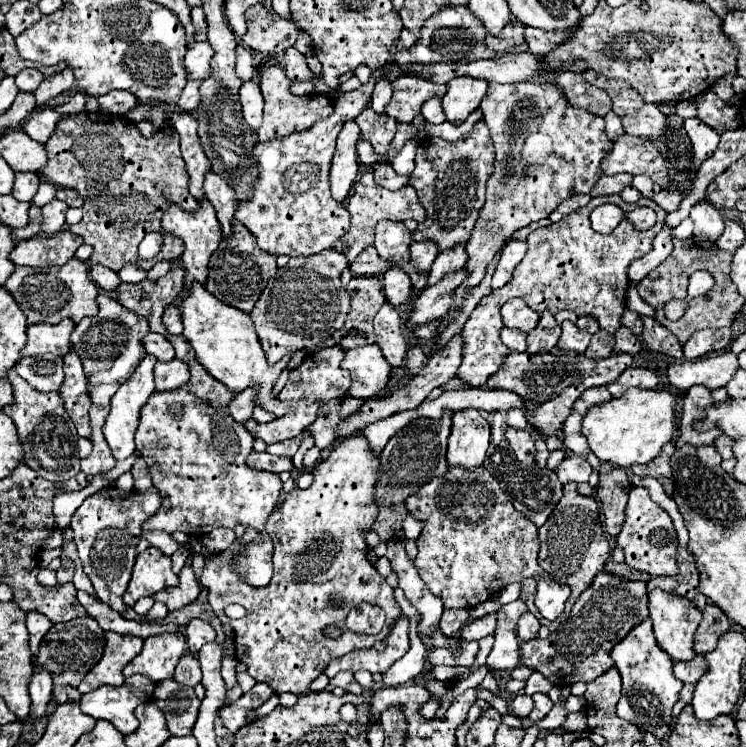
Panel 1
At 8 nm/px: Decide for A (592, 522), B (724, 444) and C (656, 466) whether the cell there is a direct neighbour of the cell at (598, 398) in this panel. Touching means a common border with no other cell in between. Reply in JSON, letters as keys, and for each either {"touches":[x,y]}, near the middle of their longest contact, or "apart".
{"A":"apart","B":"apart","C":"apart"}

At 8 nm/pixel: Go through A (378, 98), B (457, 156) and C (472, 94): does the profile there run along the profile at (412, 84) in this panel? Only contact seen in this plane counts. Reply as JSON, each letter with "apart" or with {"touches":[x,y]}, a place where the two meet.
{"A":{"touches":[390,98]},"B":"apart","C":{"touches":[445,91]}}

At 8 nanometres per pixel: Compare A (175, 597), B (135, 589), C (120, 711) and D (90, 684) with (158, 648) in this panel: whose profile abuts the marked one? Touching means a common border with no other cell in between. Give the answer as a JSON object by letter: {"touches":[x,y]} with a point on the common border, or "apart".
{"A":"apart","B":"apart","C":{"touches":[143,676]},"D":{"touches":[131,659]}}

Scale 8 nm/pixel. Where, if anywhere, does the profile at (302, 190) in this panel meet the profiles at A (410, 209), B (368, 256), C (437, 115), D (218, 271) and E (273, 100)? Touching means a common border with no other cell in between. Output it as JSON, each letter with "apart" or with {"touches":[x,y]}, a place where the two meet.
{"A":{"touches":[349,225]},"B":"apart","C":"apart","D":{"touches":[255,237]},"E":{"touches":[306,128]}}

